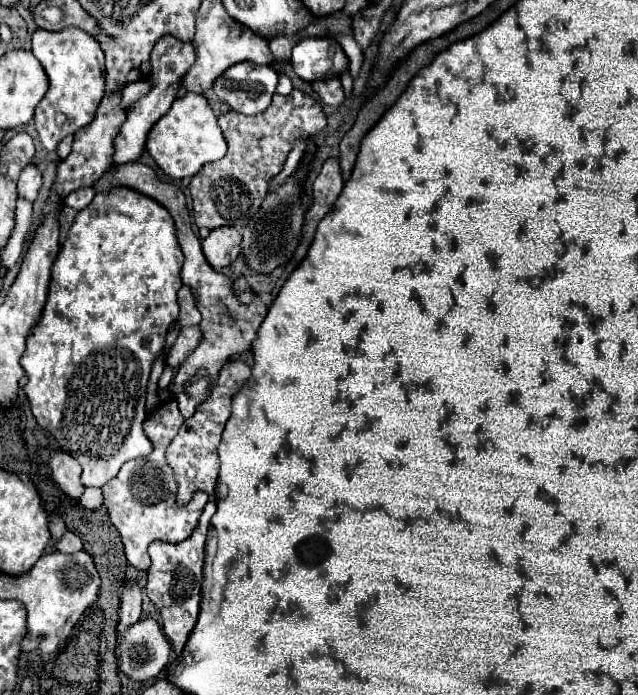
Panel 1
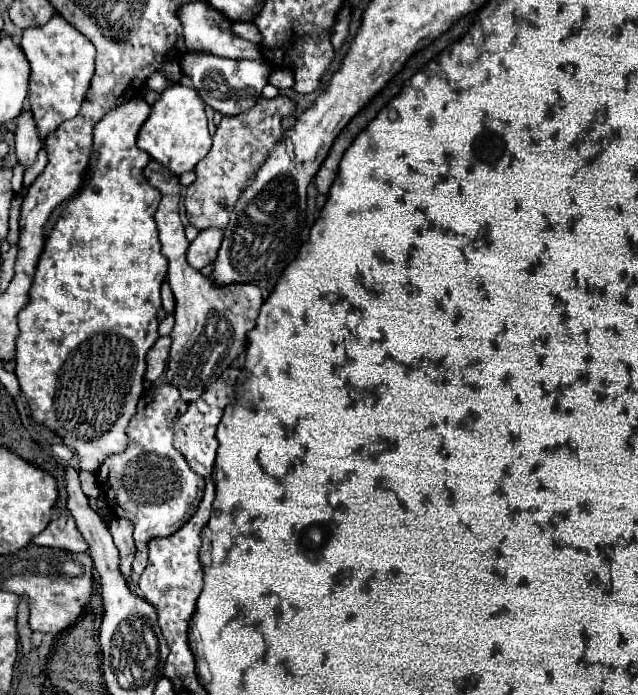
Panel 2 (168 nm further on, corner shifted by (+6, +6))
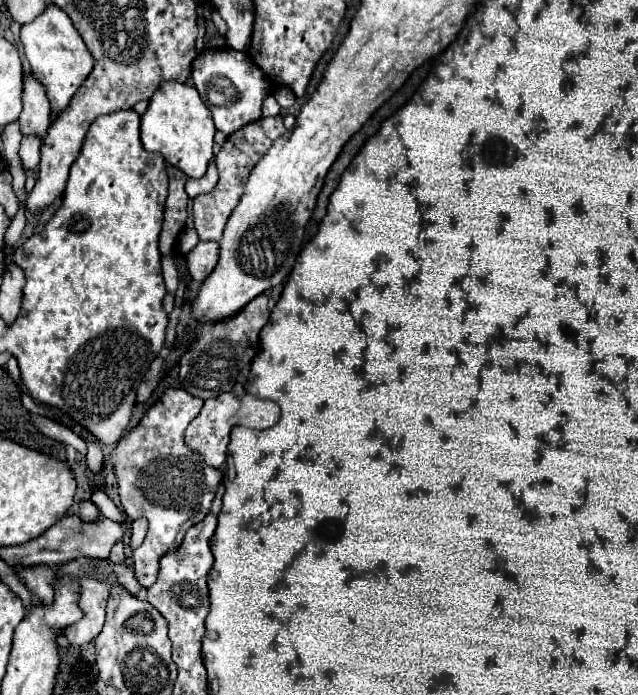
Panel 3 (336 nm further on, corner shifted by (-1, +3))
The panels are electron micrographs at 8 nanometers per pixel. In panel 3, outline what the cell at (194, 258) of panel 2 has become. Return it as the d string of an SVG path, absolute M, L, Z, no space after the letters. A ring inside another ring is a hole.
M208 240L208 242L198 242L196 248L192 252L188 252L186 260L188 260L188 272L190 272L192 280L202 282L208 278L208 274L218 264L218 248L220 248L218 242Z

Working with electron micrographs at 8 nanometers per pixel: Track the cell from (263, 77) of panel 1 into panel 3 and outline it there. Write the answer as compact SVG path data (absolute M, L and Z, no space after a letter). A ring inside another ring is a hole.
M230 46L206 48L204 52L200 52L192 62L192 82L200 92L204 104L208 104L216 128L226 136L260 118L262 102L270 94L270 82L266 74L252 62L246 52L238 52Z

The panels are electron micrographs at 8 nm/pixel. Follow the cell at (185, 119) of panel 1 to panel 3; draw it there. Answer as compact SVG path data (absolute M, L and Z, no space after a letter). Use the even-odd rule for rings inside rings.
M162 84L150 98L148 110L142 114L142 144L148 152L158 152L164 160L180 168L188 178L202 178L212 160L214 122L212 114L190 84Z

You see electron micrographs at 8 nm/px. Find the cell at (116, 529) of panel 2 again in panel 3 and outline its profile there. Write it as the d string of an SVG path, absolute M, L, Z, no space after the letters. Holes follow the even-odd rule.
M138 518L138 520L132 520L130 524L130 530L132 530L132 540L130 540L130 548L138 548L146 536L146 528L148 528L148 522L144 518Z

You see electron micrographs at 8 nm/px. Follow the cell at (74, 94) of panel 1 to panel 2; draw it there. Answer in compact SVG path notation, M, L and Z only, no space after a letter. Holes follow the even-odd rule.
M59 13L45 25L27 27L21 37L21 49L31 67L29 103L35 115L35 123L41 137L47 137L63 121L73 119L89 89L89 81L95 71L95 47L73 25L69 25Z

